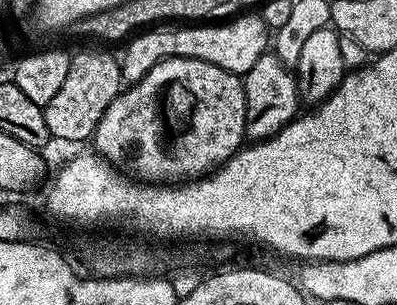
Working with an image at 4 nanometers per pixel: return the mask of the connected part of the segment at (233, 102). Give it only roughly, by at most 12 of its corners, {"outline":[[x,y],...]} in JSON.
{"outline":[[160,60],[96,155],[134,180],[208,176],[246,140],[242,77]]}

